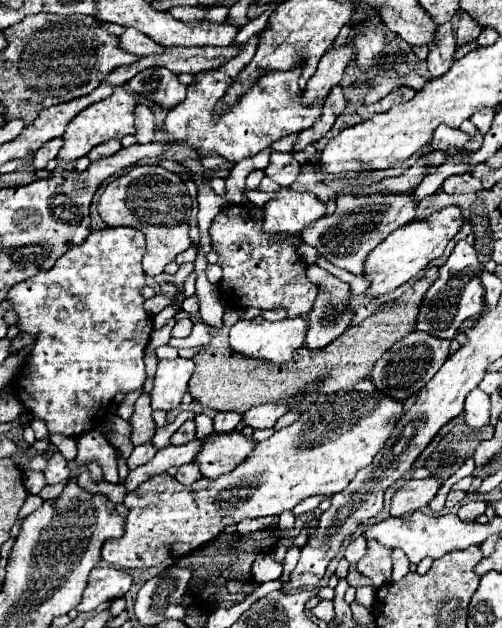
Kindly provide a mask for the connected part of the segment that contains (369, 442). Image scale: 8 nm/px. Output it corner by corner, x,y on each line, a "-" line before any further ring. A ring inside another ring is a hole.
360,380
356,386
342,392
320,394
312,408
304,410
292,426
274,432
264,442
256,442
254,452
250,452
250,456
246,456
246,460
228,474
222,474
216,480
200,478
190,486
180,484
168,474
158,474
140,484
124,500
124,504
130,508
124,536
120,540
106,540
102,546
102,558
120,568
152,568
168,558
186,556
188,552
208,544
230,524
262,516
280,516
282,512
292,510
298,502
314,494
334,496
352,482
358,470
372,464
372,458
390,438
390,430
394,430
396,418
400,414
402,404
382,396
382,392
378,392
370,380
-
222,492
228,492
226,500
220,500

